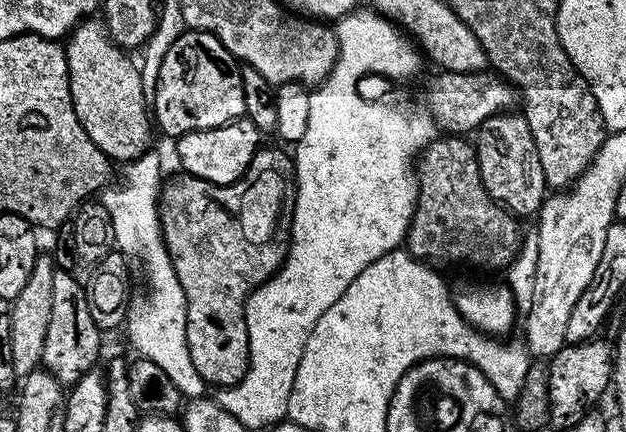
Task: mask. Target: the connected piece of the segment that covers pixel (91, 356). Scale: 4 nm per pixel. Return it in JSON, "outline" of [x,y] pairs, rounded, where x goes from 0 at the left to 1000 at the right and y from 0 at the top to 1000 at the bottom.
{"outline":[[[88,627],[83,644],[83,738],[77,743],[77,773],[70,782],[65,850],[81,861],[101,889],[120,889],[137,861],[152,850],[157,813],[163,806],[165,771],[147,741],[142,692],[133,650],[112,639],[110,627]]]}

